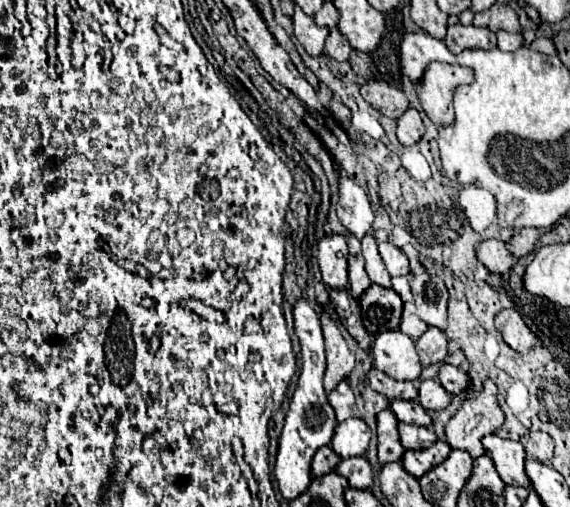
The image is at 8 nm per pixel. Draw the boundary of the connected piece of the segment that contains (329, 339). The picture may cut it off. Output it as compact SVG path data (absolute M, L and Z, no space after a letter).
M328 314L320 316L322 332L324 332L324 344L326 344L326 374L324 374L324 388L326 392L334 390L334 386L344 380L350 370L354 368L354 356L350 354L338 326L330 320Z

